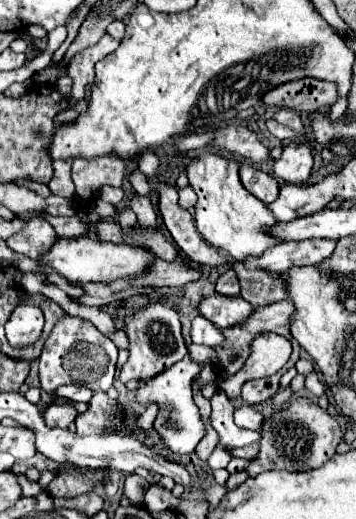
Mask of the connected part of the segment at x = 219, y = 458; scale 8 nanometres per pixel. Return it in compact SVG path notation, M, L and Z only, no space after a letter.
M216 447L208 458L208 465L212 470L226 468L232 457L224 448Z

